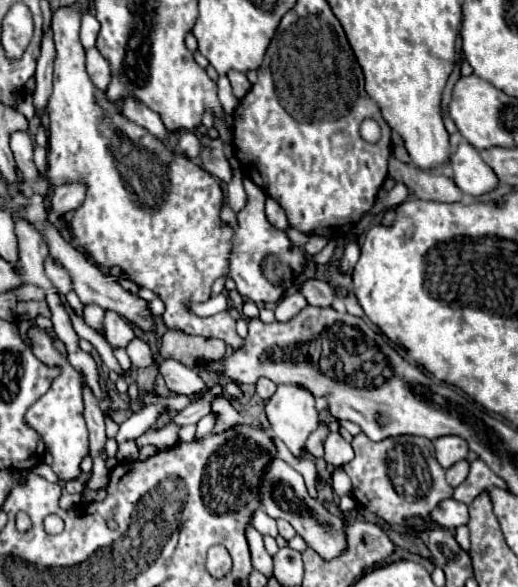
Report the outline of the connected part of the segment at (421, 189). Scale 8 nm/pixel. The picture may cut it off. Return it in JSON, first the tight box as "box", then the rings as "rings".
{"box":[389,154,463,202],"rings":[[[393,154],[389,156],[389,176],[397,182],[409,186],[411,196],[423,200],[437,200],[437,202],[459,202],[463,200],[463,192],[455,186],[455,182],[443,174],[423,172],[411,164],[399,162]]]}

